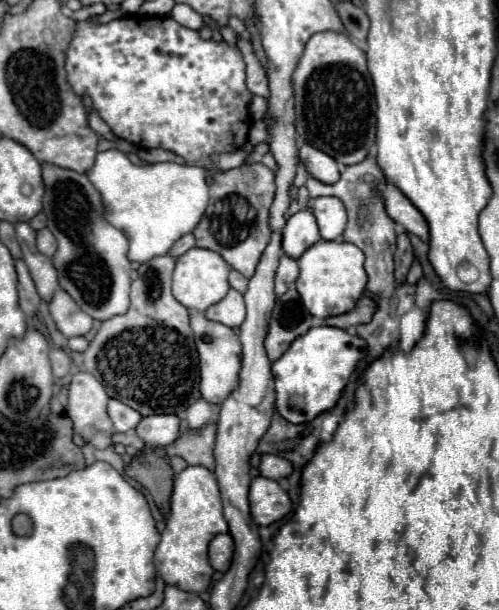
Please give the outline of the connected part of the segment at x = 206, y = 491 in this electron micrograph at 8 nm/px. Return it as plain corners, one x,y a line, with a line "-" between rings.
188,465
184,471
174,475
172,509
162,531
162,539
154,553
154,565
158,575
168,583
184,591
202,593
208,589
214,569
208,563
208,543
214,535
226,533
228,521
222,511
222,497
218,481
210,469
202,465

